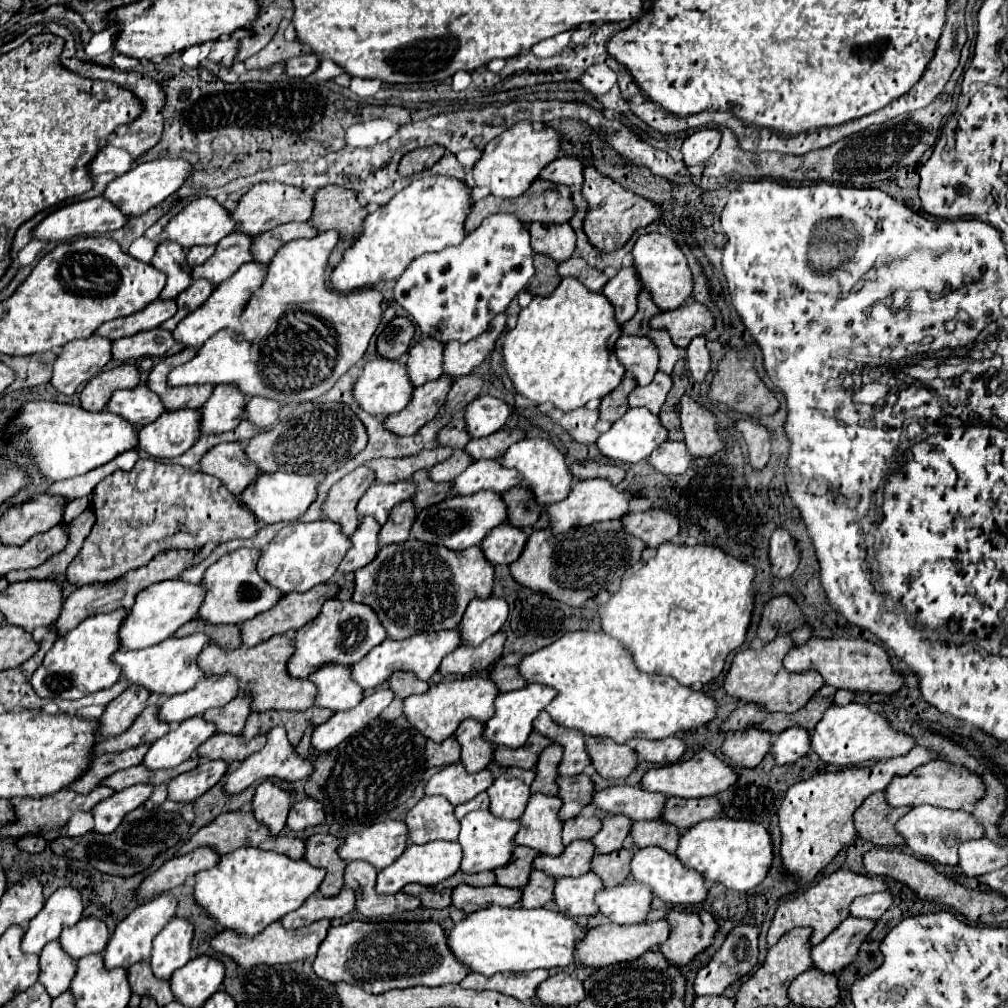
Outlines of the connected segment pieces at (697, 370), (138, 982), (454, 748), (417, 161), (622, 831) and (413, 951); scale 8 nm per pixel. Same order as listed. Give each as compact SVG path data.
M695 337L691 339L691 343L687 345L687 371L691 373L693 381L701 383L705 379L705 373L711 369L709 363L709 351L705 347L705 339L703 337Z
M149 961L135 963L135 967L131 967L129 985L131 985L131 993L135 993L139 997L153 997L159 1003L159 1007L165 1007L167 1003L171 1003L175 999L171 995L169 983L161 983L159 979L155 979L151 975Z
M449 737L443 743L431 743L425 745L425 765L427 767L445 767L455 761L459 761L459 745L455 745L455 739Z
M431 145L431 147L423 147L423 149L415 149L407 155L403 155L403 159L399 161L397 173L401 177L411 177L417 175L429 167L433 167L441 157L443 157L443 147L439 145Z
M609 815L603 819L601 831L591 839L591 843L595 845L595 851L599 855L607 855L623 847L623 841L627 839L629 829L631 829L631 819L623 815Z
M351 921L331 927L319 945L313 971L331 983L345 981L367 993L385 993L389 989L407 989L415 985L459 983L469 971L451 959L445 945L445 931L437 923L365 923Z

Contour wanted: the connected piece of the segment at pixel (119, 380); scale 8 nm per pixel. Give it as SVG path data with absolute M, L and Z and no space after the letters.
M119 365L95 375L81 391L81 407L85 411L105 409L109 397L117 389L135 389L139 385L139 371L135 365Z

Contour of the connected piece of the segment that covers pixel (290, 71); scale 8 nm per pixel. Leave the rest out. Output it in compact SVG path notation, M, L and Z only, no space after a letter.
M309 53L309 55L303 55L303 57L289 59L285 63L285 73L289 77L307 77L317 69L317 65L319 65L319 57Z

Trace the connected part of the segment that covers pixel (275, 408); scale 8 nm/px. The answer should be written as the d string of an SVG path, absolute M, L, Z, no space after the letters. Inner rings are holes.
M251 397L245 403L245 419L251 421L255 427L265 429L265 427L271 427L275 423L275 419L279 415L279 409L281 409L281 405L271 401L271 399Z

